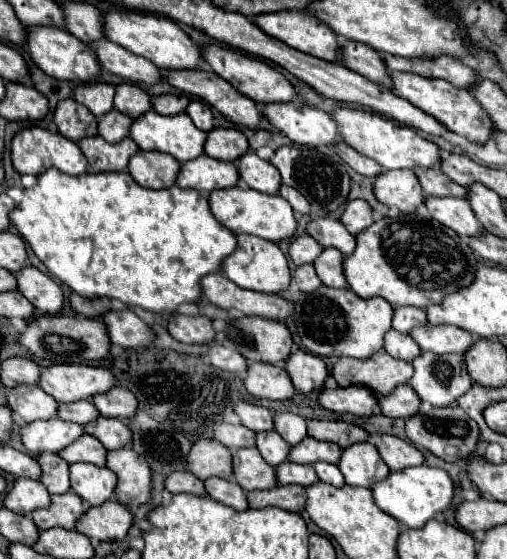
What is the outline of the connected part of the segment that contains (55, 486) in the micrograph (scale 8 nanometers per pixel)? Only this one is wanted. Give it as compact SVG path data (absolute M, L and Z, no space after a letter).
M39 453L37 463L41 467L39 481L49 493L67 493L69 485L69 463L55 453Z

